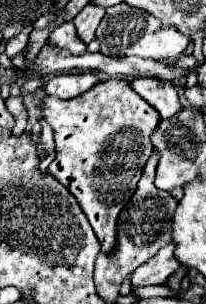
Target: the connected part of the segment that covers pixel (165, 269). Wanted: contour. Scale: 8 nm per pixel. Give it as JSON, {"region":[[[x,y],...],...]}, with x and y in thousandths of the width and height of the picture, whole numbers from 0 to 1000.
{"region":[[[850,796],[791,809],[733,855],[684,868],[655,901],[636,908],[646,941],[714,941],[714,934],[791,934],[869,882],[869,855],[850,849]]]}

